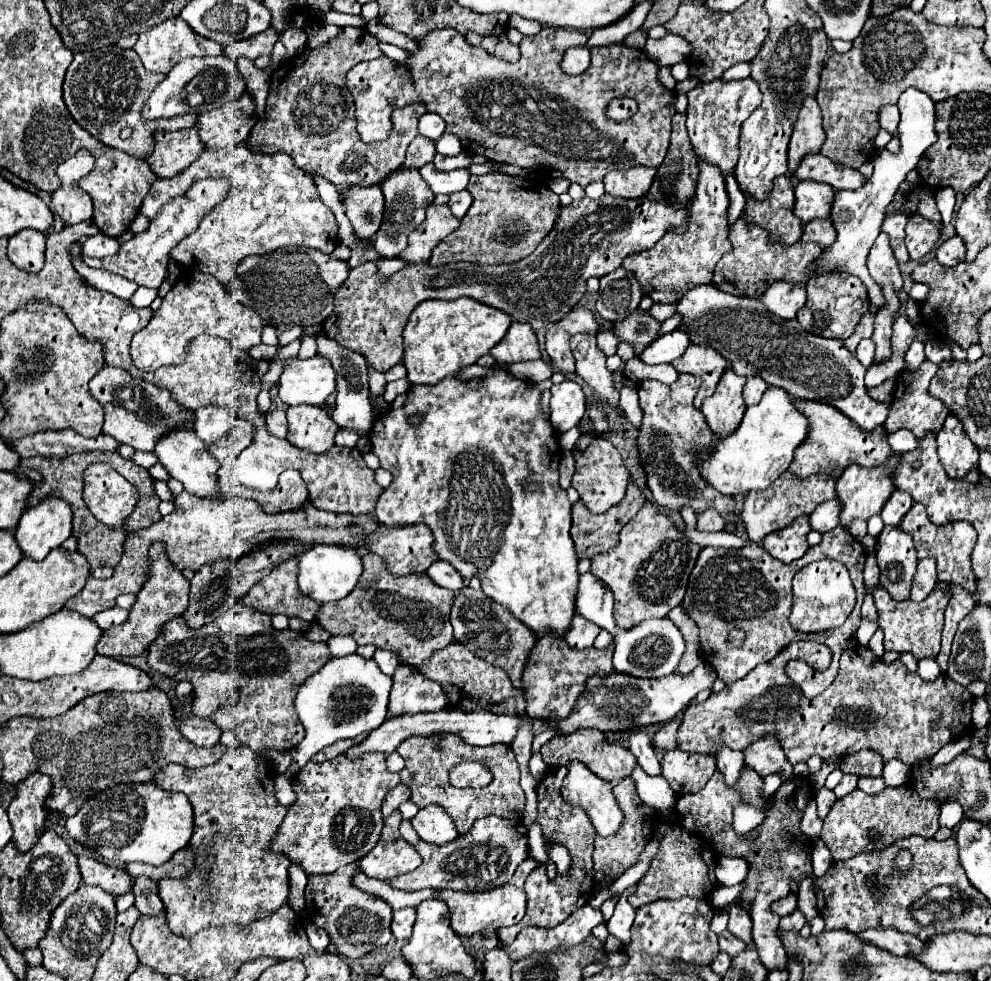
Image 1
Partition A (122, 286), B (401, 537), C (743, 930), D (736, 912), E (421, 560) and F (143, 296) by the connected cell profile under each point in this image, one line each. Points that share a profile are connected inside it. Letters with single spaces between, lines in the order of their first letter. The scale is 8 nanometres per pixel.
A
B E
C D
F

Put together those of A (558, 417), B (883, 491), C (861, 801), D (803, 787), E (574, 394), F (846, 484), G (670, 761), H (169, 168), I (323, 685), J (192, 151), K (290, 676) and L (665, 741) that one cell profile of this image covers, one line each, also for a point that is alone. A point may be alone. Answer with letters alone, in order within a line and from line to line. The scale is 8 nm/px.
A E
B F
C
D
G
H J
I
K
L

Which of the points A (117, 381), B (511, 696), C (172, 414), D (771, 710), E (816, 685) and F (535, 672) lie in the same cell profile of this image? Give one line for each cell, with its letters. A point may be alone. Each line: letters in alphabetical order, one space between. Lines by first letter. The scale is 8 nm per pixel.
A C
B
D
E
F

